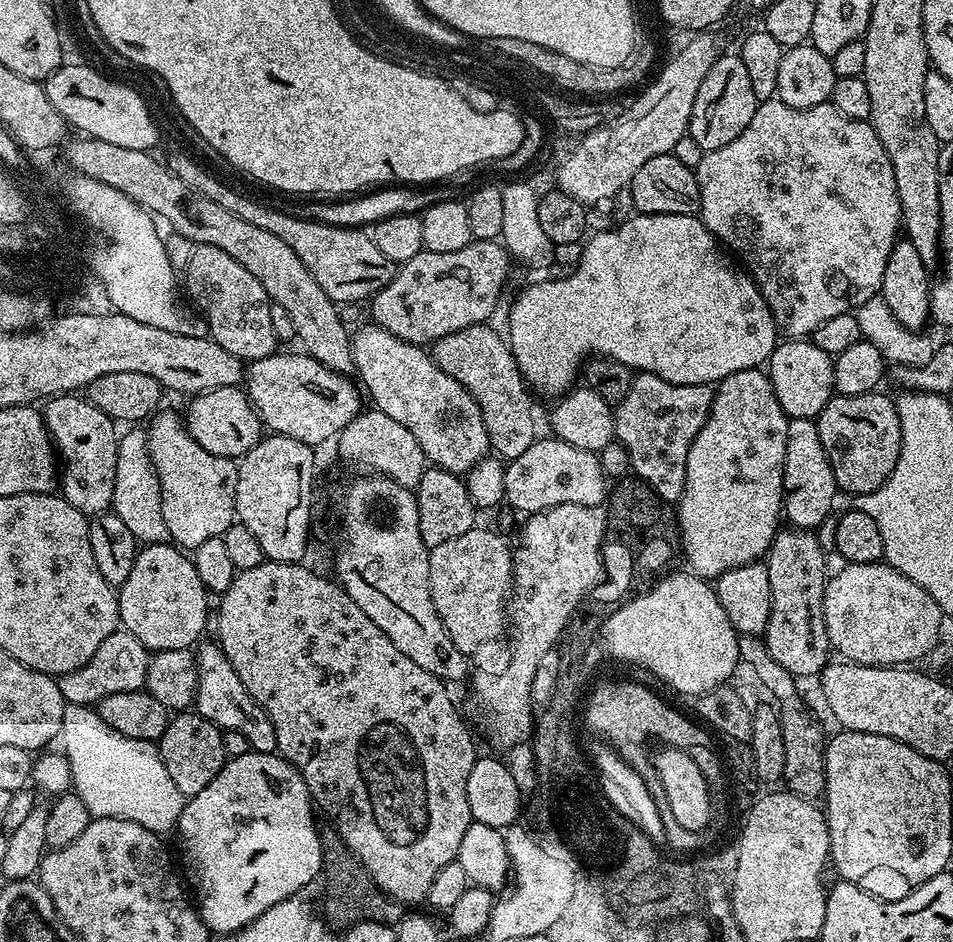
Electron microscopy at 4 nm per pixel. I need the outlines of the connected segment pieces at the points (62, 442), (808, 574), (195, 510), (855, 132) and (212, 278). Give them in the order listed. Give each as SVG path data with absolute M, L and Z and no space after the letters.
M80 394L53 396L45 404L48 405L43 405L42 415L62 461L64 500L89 518L109 511L114 498L115 463L118 462L117 425Z
M781 527L766 553L772 609L762 639L778 666L797 678L819 677L830 662L824 617L824 548L816 535L807 528Z
M157 411L147 425L149 456L156 468L158 482L161 483L162 518L172 535L171 543L181 549L191 550L202 546L202 542L210 538L223 536L236 520L237 461L227 456L210 454L210 450L202 450L202 446L198 446L198 442L194 442L194 438L188 433L185 421L181 417L179 420L172 412L164 411Z
M775 98L762 100L757 103L754 118L750 118L750 126L746 126L746 130L742 130L742 134L738 134L734 142L713 152L705 152L702 162L698 162L694 171L700 191L698 215L701 222L712 231L712 235L729 253L737 252L744 259L743 267L747 275L751 276L752 281L758 286L777 329L785 337L811 337L814 329L822 326L826 318L835 318L837 314L852 312L879 293L890 250L896 244L902 225L900 203L894 186L894 166L890 166L890 158L869 121L846 118L846 114L838 114L838 110L831 102L809 108L791 108Z
M195 245L182 280L188 283L191 303L208 323L208 336L222 346L222 350L230 350L230 354L242 362L266 358L277 351L278 341L270 322L270 301L266 290L262 290L262 282L258 282L246 266L234 262L226 250L218 250L218 246Z

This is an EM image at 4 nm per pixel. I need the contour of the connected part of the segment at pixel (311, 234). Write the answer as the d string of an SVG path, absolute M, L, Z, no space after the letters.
M186 157L182 178L189 191L202 194L218 206L225 207L230 213L254 226L267 230L290 246L294 254L302 259L302 264L314 275L318 286L326 296L339 305L367 301L379 293L395 276L396 265L386 258L374 245L371 235L363 229L343 228L340 225L323 224L320 221L302 219L298 214L284 214L270 208L228 186L219 175L212 173L205 165L193 157Z

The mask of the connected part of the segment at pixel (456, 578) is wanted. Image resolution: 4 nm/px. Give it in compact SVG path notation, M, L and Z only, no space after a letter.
M474 526L466 534L458 534L458 538L442 542L442 546L434 546L428 553L430 594L434 598L434 606L444 619L444 629L450 634L454 646L458 646L458 650L465 654L478 651L483 644L498 639L503 632L505 635L506 601L512 590L513 549L508 549L502 537L480 527Z

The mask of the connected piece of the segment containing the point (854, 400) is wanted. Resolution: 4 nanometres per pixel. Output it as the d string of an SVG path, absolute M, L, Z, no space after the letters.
M880 390L853 396L833 395L815 417L815 422L818 438L822 438L822 450L826 450L826 458L830 458L836 486L841 493L868 496L890 478L902 446L902 426L891 395L883 396Z

